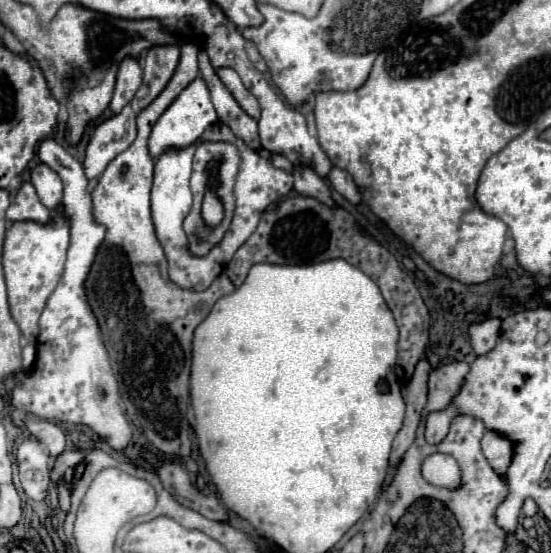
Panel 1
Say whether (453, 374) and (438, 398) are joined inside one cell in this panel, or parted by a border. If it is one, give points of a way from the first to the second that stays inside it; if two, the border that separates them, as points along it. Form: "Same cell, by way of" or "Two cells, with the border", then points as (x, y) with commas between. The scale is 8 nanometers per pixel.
Same cell, by way of (444, 386)

